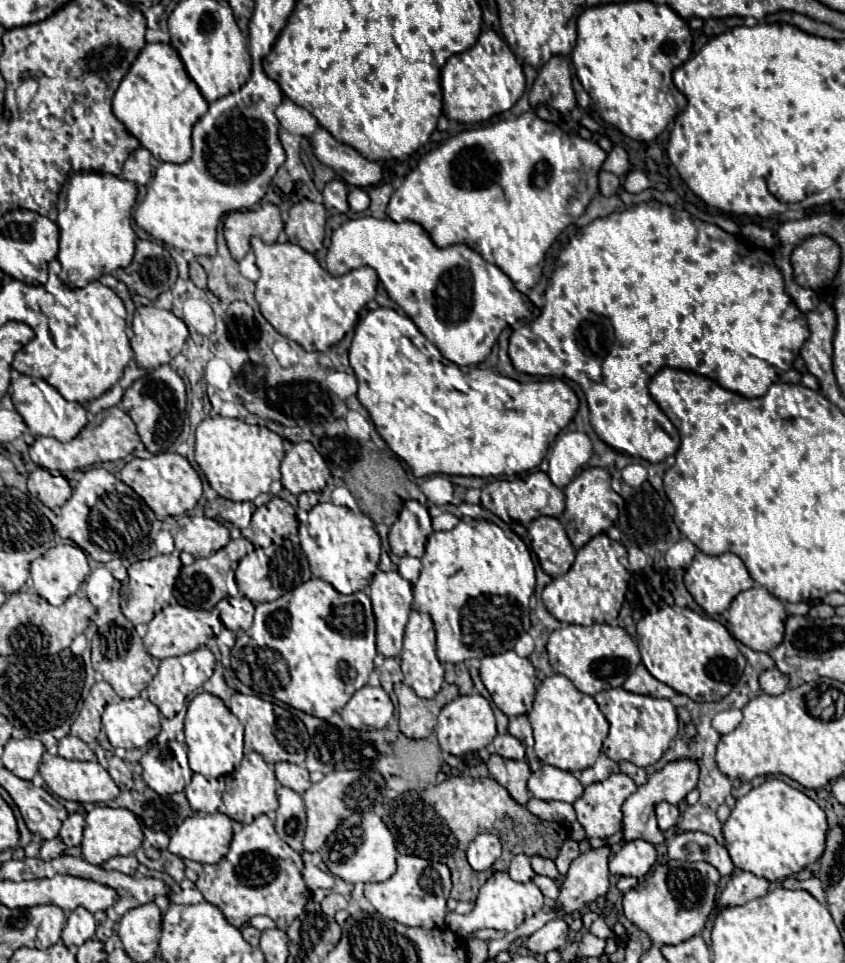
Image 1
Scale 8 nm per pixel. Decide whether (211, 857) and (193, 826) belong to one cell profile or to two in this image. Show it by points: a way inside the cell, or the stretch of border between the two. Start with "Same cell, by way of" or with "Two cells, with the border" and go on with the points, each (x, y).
Same cell, by way of (213, 854)

